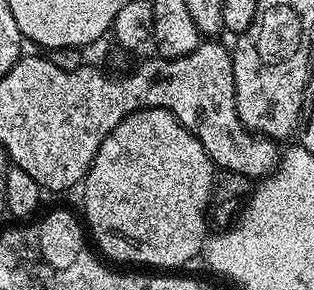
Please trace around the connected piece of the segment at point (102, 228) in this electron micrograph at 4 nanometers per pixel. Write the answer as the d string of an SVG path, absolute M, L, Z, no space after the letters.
M150 108L134 112L126 116L122 124L118 124L110 132L110 136L106 136L106 140L100 142L88 175L82 183L82 218L86 223L87 233L95 249L113 263L133 262L136 265L133 267L136 268L184 266L204 249L204 218L206 222L212 200L213 181L212 157L169 110Z

